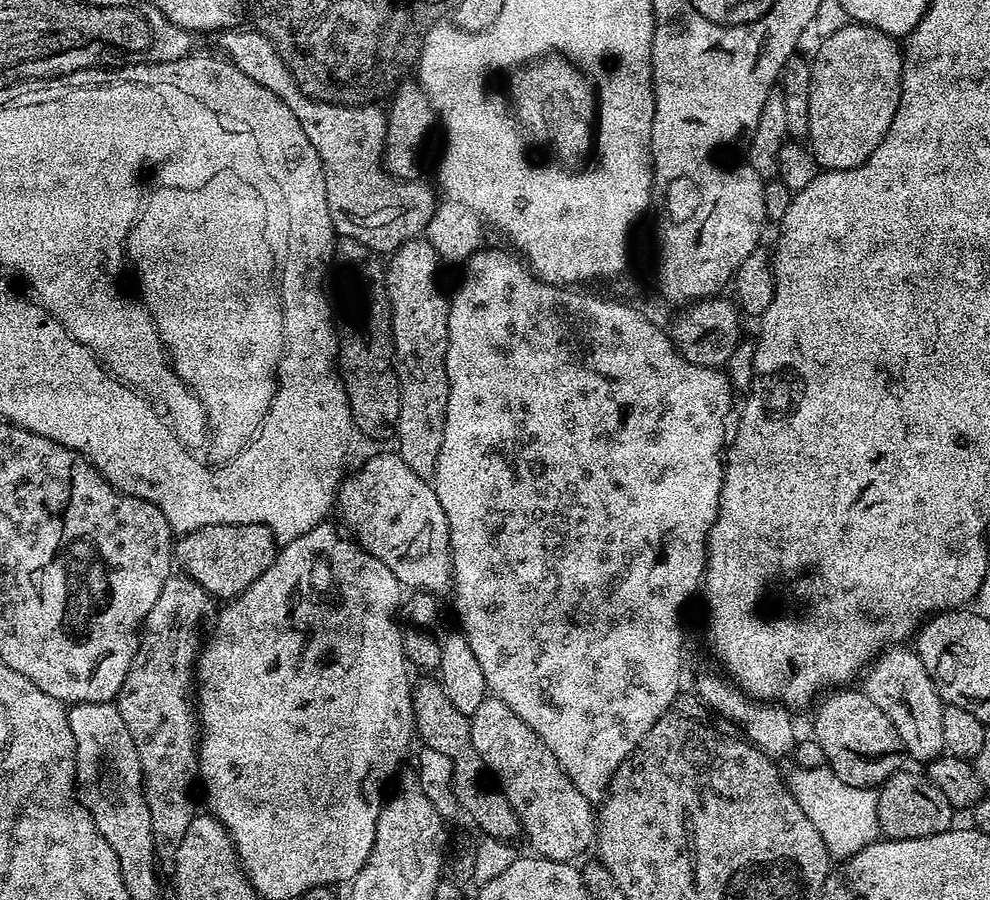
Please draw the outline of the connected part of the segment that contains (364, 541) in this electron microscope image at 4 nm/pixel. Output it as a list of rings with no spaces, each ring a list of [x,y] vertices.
[[[380,452],[372,456],[356,473],[345,475],[340,491],[336,494],[335,511],[340,511],[340,520],[345,524],[347,535],[382,566],[386,566],[408,590],[423,590],[433,594],[447,593],[452,586],[452,547],[450,530],[442,502],[438,502],[435,487],[425,477],[414,474],[406,462],[395,452]]]

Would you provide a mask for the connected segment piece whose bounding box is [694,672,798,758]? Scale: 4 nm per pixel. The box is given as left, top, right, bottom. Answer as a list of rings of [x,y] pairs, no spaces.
[[[708,672],[700,676],[694,685],[694,691],[700,700],[713,713],[725,716],[732,724],[741,728],[743,735],[762,752],[773,758],[787,757],[798,743],[796,724],[792,721],[793,713],[772,702],[753,700],[741,688],[737,688],[727,676]]]

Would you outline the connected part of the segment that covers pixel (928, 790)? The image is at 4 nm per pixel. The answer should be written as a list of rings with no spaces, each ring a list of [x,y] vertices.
[[[901,770],[879,789],[878,826],[881,837],[889,840],[909,840],[910,838],[930,838],[934,834],[942,834],[953,827],[954,809],[952,804],[934,786],[927,775]]]

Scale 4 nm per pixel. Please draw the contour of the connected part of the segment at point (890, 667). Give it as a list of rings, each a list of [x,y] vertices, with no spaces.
[[[892,646],[871,661],[863,677],[862,691],[890,718],[904,743],[905,753],[916,760],[931,762],[945,751],[942,738],[942,714],[946,707],[938,690],[926,674],[920,657],[908,646]]]

